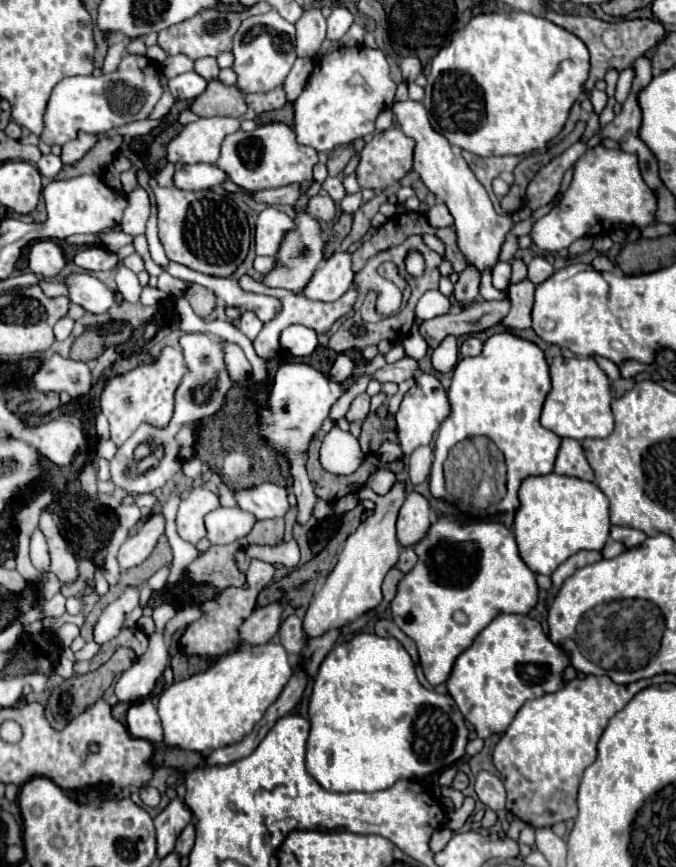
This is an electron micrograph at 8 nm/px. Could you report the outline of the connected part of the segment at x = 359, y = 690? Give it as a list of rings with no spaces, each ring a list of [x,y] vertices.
[[[357,633],[355,639],[351,639],[349,643],[335,645],[331,649],[331,653],[323,659],[323,663],[315,675],[315,681],[313,681],[313,691],[311,691],[311,699],[309,699],[309,721],[311,721],[311,733],[307,739],[307,755],[305,755],[307,773],[311,777],[315,777],[321,787],[325,787],[329,791],[341,791],[341,793],[381,791],[381,789],[389,789],[399,779],[425,777],[425,775],[431,775],[435,771],[443,771],[465,755],[465,745],[469,741],[469,731],[467,731],[465,719],[461,713],[457,713],[457,705],[455,705],[453,697],[451,695],[439,695],[435,691],[425,689],[419,683],[419,679],[415,675],[415,665],[411,661],[409,653],[403,649],[403,645],[395,637],[379,637],[375,633]]]

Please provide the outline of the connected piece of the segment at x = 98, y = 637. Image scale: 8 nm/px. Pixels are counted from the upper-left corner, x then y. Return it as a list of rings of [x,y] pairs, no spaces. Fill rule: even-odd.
[[[127,587],[119,599],[115,599],[103,609],[93,629],[93,641],[103,645],[103,643],[109,643],[115,635],[119,635],[119,631],[123,629],[125,617],[137,605],[139,605],[139,591],[135,587]]]

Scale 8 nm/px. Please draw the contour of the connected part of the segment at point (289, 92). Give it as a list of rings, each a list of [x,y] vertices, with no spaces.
[[[297,59],[297,61],[295,61],[291,73],[287,75],[287,79],[285,79],[285,83],[283,83],[287,101],[293,103],[293,101],[299,97],[299,93],[301,93],[303,87],[305,87],[305,81],[307,81],[311,69],[313,69],[313,61],[311,61],[311,59]]]

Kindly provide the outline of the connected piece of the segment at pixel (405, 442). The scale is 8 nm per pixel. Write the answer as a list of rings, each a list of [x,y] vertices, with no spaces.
[[[421,373],[415,379],[415,385],[405,393],[401,407],[395,415],[397,421],[397,435],[399,435],[399,443],[405,455],[411,455],[417,447],[421,445],[429,445],[435,431],[439,429],[439,425],[445,421],[445,417],[451,413],[451,405],[447,399],[447,393],[441,385],[441,381],[433,375],[433,373]]]

